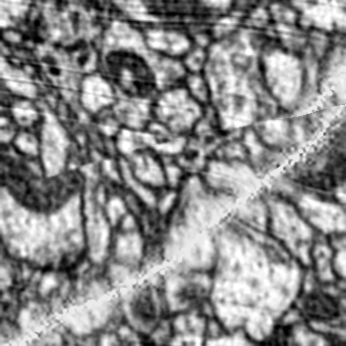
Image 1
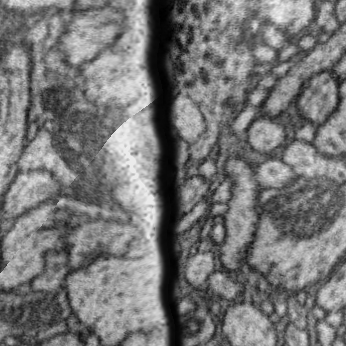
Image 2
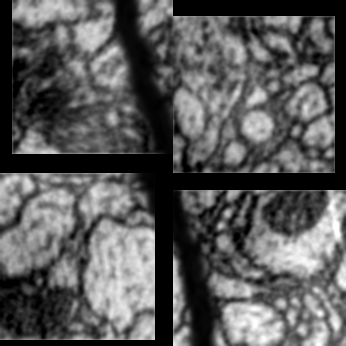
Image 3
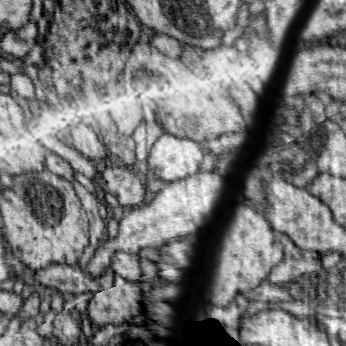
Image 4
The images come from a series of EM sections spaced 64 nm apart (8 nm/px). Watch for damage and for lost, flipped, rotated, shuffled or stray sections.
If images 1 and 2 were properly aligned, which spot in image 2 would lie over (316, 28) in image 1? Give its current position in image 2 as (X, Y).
(49, 0)

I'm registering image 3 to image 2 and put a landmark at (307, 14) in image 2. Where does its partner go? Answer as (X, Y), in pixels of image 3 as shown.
(293, 24)

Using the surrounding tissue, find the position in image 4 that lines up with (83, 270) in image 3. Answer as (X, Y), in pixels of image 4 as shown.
(274, 257)

